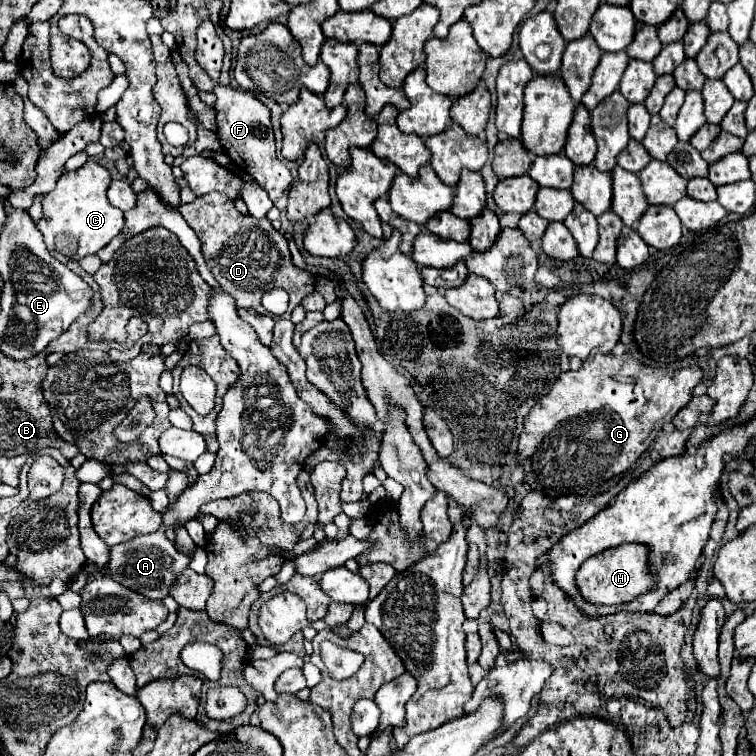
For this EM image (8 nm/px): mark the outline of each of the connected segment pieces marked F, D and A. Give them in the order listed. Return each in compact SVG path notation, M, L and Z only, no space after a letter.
M215 86L213 92L217 96L213 108L217 110L217 136L221 146L227 150L231 162L245 170L249 176L253 176L253 180L261 184L269 192L269 198L275 202L283 192L289 190L293 176L275 154L275 136L269 120L269 108L253 94L243 90Z
M219 192L197 196L191 204L181 204L179 212L185 222L197 232L203 254L207 258L207 266L211 268L215 280L223 286L223 290L237 300L237 308L253 308L259 314L267 314L261 304L263 294L273 288L283 288L291 296L289 310L283 316L273 318L291 318L293 308L313 292L311 274L293 266L287 240L271 226L269 218L259 220L255 216L243 216L241 212L237 212L233 202Z
M159 528L153 534L145 534L145 536L137 536L133 540L127 540L123 544L111 546L109 548L109 562L105 564L105 568L101 570L103 574L109 574L113 580L117 580L119 584L123 584L125 588L139 592L151 600L161 600L169 594L169 588L175 580L177 574L181 574L187 564L189 564L189 556L181 554L171 540L167 540L165 530Z

